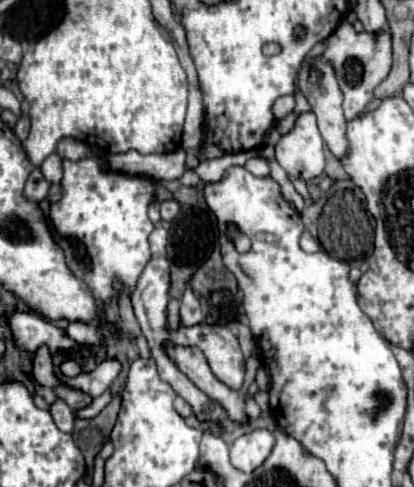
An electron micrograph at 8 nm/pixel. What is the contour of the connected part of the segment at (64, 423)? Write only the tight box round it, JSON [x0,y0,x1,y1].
[50,399,74,431]

